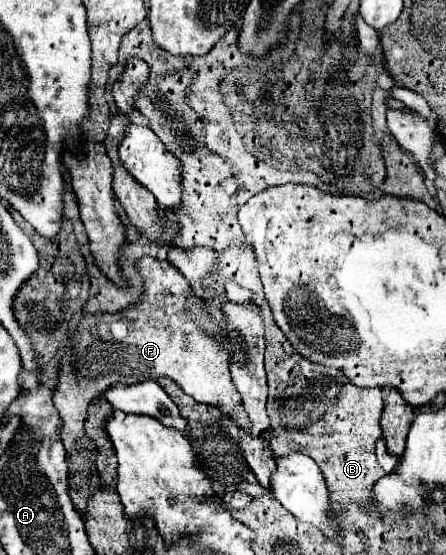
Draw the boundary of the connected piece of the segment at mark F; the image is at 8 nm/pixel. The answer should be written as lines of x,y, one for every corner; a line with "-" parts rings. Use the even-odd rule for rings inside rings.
141,257
137,269
145,281
145,299
121,313
83,317
71,349
61,363
59,387
53,403
63,419
63,443
69,461
69,495
75,509
85,515
91,493
101,487
97,469
95,443
85,433
85,419
89,403
103,393
111,383
139,383
145,379
169,377
197,403
221,409
241,431
251,431
251,421
241,405
235,383
231,381
231,361
245,361
241,335
229,329
225,313
213,301
197,297
181,275
181,271
167,259

